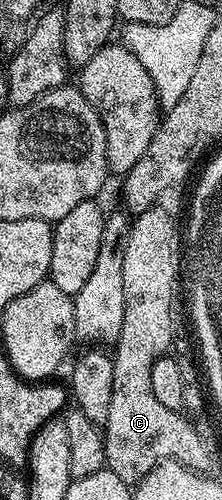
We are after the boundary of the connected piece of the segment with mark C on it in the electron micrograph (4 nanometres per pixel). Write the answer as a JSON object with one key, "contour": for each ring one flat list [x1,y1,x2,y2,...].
{"contour":[[152,208,138,215,132,221,131,234,127,238,127,247,123,253,123,287,125,288,125,320,121,324,119,339,113,344,113,400,109,400,109,416,105,423,105,460,106,469,112,470,121,480,128,484,138,483,153,467,160,462,180,462,194,471,204,466,205,453,199,438,195,437,196,423,190,422,177,410,165,408,165,404,157,404,157,396,153,396,153,388,149,384,149,372,153,372,153,364,164,357,171,346,171,333,175,326,171,323,171,304,173,296,170,291,173,254,171,226,168,211]]}

